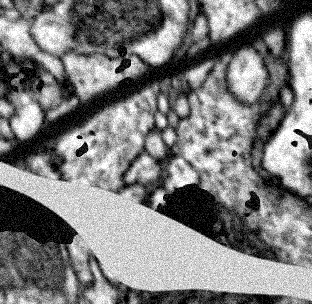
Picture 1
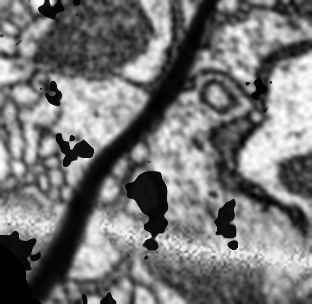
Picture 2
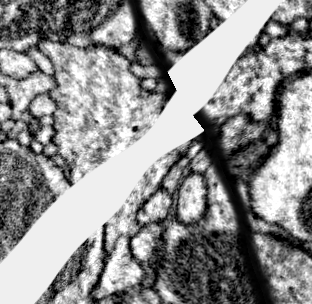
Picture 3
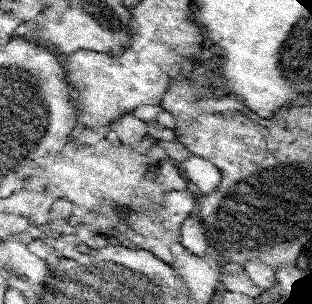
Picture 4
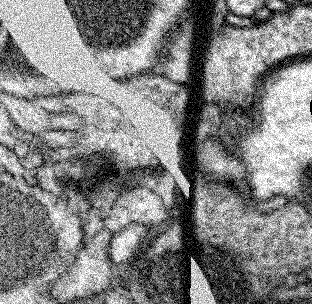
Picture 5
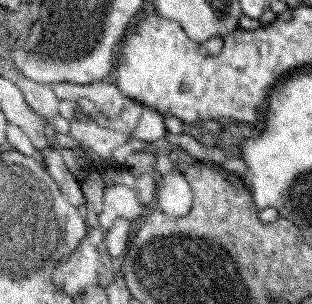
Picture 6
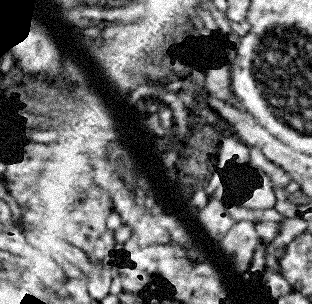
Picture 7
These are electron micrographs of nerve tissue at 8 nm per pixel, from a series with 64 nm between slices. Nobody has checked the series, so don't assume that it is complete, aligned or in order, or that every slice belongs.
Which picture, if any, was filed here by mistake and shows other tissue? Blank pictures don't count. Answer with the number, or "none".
7

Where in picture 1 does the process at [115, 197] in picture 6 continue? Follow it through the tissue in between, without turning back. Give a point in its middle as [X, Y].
[144, 170]

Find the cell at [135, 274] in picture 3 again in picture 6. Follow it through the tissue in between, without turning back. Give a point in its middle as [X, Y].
[85, 266]

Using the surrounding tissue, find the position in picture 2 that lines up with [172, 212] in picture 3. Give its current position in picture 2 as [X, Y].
[119, 198]

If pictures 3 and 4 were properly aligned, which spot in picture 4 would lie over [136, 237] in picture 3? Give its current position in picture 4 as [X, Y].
[185, 238]

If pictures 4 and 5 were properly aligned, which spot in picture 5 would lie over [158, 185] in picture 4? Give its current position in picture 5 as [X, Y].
[153, 181]

